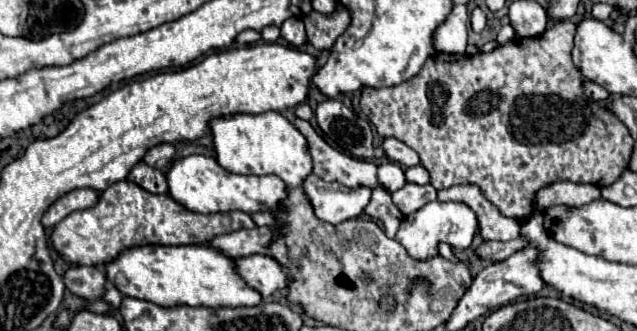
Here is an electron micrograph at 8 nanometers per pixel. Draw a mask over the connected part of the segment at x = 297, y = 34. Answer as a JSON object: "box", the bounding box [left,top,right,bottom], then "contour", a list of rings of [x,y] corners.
{"box":[281,17,307,47],"contour":[[[291,17],[281,25],[281,37],[293,45],[293,47],[303,47],[307,41],[307,33],[305,33],[305,25],[301,19]]]}

